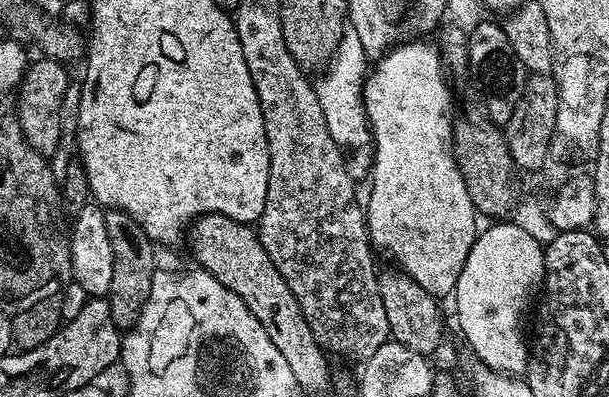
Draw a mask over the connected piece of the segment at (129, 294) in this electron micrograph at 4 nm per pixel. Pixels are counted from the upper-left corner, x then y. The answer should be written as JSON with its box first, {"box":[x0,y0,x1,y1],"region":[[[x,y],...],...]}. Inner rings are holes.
{"box":[105,210,158,330],"region":[[[109,210],[105,213],[107,222],[107,238],[111,238],[111,254],[113,265],[111,266],[111,286],[107,293],[109,302],[109,319],[121,330],[128,330],[137,323],[139,314],[151,294],[151,282],[153,274],[158,267],[157,256],[153,253],[154,241],[148,234],[131,218],[131,214],[120,210]]]}

